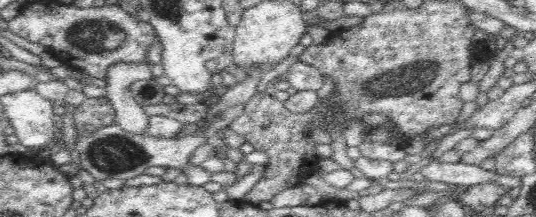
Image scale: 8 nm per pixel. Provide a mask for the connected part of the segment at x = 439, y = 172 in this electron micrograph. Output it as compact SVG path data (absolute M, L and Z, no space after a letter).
M441 159L434 160L420 170L426 179L432 182L444 182L444 184L462 186L476 186L482 182L497 182L504 188L516 188L520 186L520 179L515 176L502 176L494 170L487 171L479 165L458 163L445 163Z

